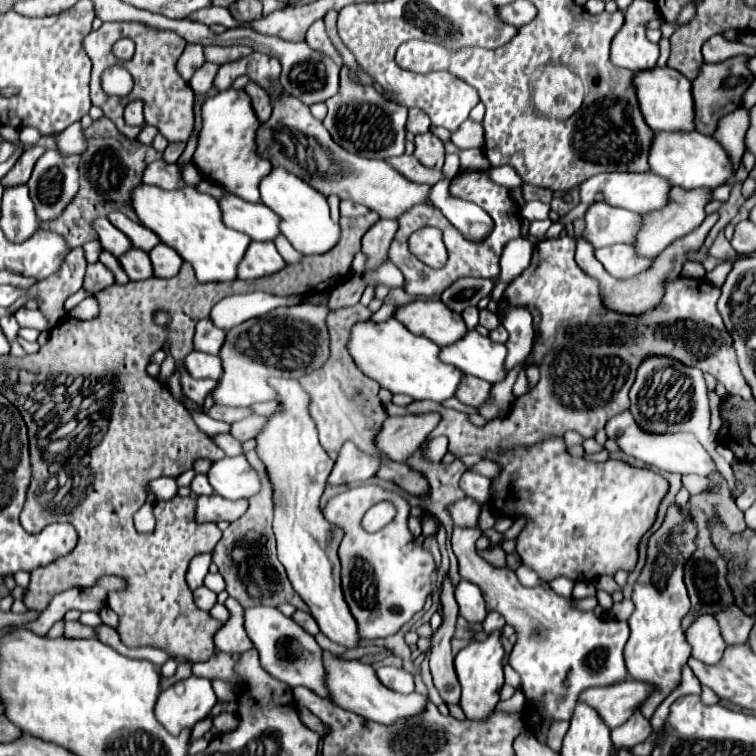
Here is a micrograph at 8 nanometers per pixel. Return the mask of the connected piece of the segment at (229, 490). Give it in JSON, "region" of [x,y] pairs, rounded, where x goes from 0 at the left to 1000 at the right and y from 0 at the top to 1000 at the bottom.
{"region":[[[324,604],[284,610],[274,631],[284,652],[298,660],[332,660],[345,649],[345,634]]]}

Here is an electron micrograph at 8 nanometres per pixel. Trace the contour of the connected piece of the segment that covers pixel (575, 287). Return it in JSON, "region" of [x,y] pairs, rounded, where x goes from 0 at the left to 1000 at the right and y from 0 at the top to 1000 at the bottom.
{"region":[[[747,311],[710,324],[702,351],[665,388],[676,406],[710,406],[716,411],[716,443],[708,451],[705,467],[705,480],[716,483],[716,501],[702,520],[679,533],[673,552],[647,557],[642,565],[628,565],[615,546],[573,530],[546,530],[538,538],[509,533],[512,549],[581,546],[583,557],[567,573],[567,581],[591,575],[594,597],[602,604],[626,599],[636,604],[644,599],[663,602],[684,591],[710,589],[716,581],[745,578],[750,570],[763,570],[771,581],[782,581],[800,565],[803,554],[832,541],[832,515],[840,507],[845,480],[864,470],[888,472],[909,485],[927,488],[943,496],[967,522],[978,522],[985,530],[993,528],[993,515],[975,483],[967,443],[962,435],[956,440],[956,422],[948,411],[954,385],[948,380],[933,369],[885,369],[869,406],[845,417],[829,417],[800,406],[792,372],[771,361],[761,348],[758,316]]]}

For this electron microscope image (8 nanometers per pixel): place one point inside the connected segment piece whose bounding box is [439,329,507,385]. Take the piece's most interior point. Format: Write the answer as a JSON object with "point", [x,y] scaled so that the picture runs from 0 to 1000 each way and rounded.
{"point":[643,476]}

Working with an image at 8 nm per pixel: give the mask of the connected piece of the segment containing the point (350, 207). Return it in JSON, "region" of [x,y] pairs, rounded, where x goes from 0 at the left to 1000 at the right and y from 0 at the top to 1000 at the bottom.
{"region":[[[451,266],[451,287],[475,287],[483,284],[488,276],[475,271],[475,269],[464,269],[464,266]]]}

